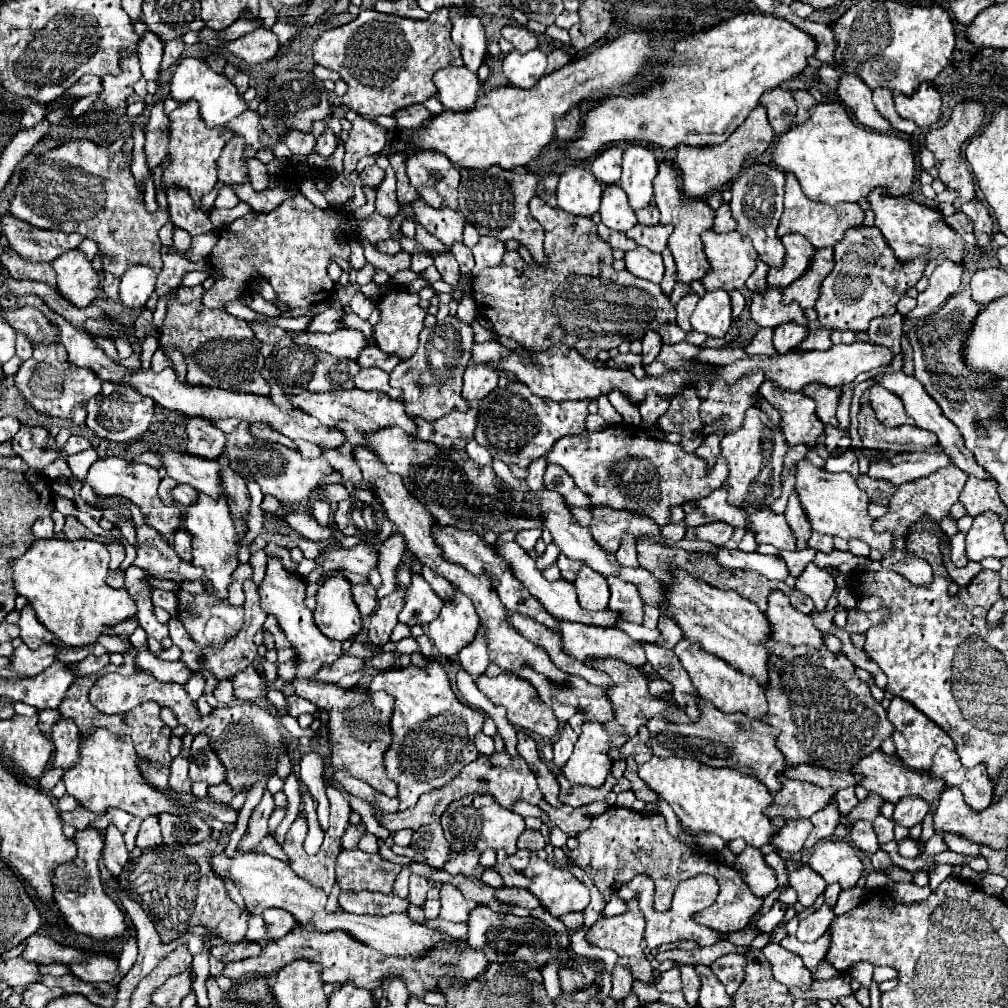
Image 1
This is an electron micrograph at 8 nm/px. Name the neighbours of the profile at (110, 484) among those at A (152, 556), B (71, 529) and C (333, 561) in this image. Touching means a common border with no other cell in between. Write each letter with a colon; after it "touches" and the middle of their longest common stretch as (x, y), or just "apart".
A: touches (156, 530)
B: apart
C: apart

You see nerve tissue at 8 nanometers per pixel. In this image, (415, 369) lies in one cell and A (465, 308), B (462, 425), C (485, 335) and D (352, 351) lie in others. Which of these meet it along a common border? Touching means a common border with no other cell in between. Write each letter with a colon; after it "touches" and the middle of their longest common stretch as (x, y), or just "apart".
A: touches (462, 321)
B: touches (443, 415)
C: touches (472, 333)
D: apart

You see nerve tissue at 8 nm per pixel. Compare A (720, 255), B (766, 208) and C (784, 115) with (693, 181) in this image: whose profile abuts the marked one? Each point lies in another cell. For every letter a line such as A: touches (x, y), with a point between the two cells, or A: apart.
A: apart
B: touches (743, 169)
C: touches (767, 119)

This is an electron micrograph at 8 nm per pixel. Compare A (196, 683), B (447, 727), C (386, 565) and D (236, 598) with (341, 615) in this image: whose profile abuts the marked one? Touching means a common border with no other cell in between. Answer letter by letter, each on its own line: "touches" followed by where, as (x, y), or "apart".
A: apart
B: apart
C: apart
D: apart

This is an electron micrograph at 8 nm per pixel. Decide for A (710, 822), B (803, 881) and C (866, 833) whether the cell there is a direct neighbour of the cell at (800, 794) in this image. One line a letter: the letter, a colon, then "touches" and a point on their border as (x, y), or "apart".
A: touches (767, 807)
B: apart
C: apart

